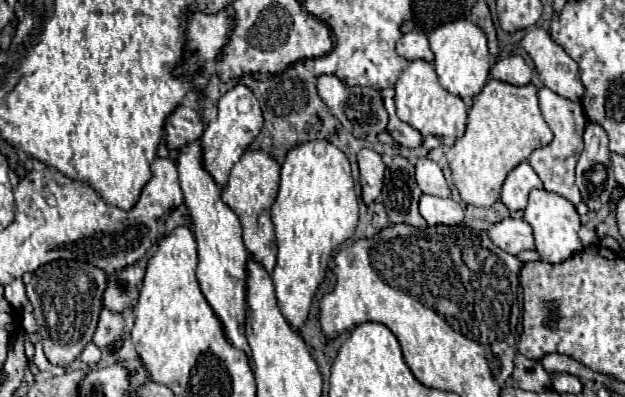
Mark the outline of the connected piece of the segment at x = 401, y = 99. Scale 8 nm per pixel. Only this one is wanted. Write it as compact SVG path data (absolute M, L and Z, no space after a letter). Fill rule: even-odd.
M412 61L406 71L396 81L396 113L398 117L420 131L422 135L436 135L436 137L460 137L466 127L466 105L460 97L450 95L442 85L438 83L438 75L434 71L434 65L428 61Z

